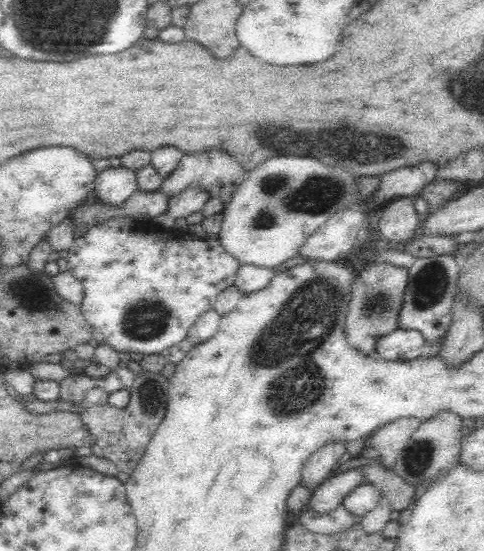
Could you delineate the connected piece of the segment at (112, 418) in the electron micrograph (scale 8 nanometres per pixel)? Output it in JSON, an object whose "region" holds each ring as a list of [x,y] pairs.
{"region":[[[143,370],[136,376],[129,392],[130,405],[125,409],[117,409],[112,405],[88,406],[80,415],[96,439],[96,444],[90,446],[92,455],[111,461],[119,472],[131,474],[138,466],[154,431],[164,418],[169,398],[169,378],[159,372]]]}

